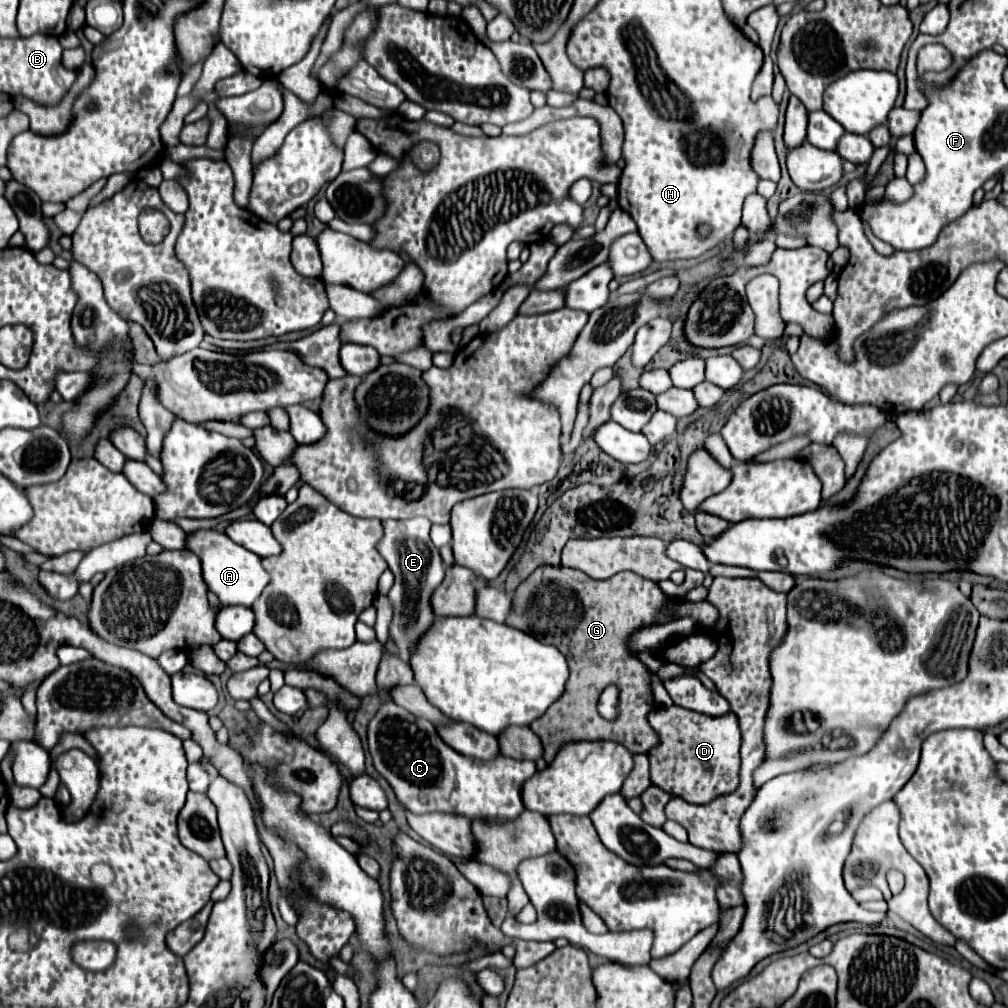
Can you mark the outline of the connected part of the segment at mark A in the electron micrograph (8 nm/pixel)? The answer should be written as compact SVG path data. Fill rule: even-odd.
M197 530L187 536L187 548L201 558L203 580L207 582L209 590L219 596L223 606L233 606L233 604L253 606L253 602L261 596L261 590L271 580L269 572L265 572L265 568L261 566L261 556L235 544L231 538L227 538L221 532Z

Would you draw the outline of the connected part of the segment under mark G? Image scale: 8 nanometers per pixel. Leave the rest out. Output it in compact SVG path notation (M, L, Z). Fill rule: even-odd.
M541 566L537 568L513 594L513 608L507 618L507 624L523 630L531 636L535 636L543 644L551 644L559 648L569 662L569 682L565 688L565 694L541 716L531 724L531 730L541 738L543 742L543 758L547 764L551 764L561 750L563 744L569 742L579 742L579 740L613 740L629 748L631 752L647 754L653 746L659 744L657 732L647 722L647 716L651 712L651 704L657 704L653 698L653 688L651 688L651 670L629 650L629 640L633 634L637 634L641 628L651 628L667 622L675 622L679 618L691 616L695 626L709 626L717 622L717 608L709 604L707 600L703 602L671 602L663 590L659 588L657 582L645 580L643 576L637 576L635 572L619 572L607 580L593 580L587 574L581 574L581 570L573 568L563 568L563 566ZM615 682L619 686L619 718L615 722L609 722L599 716L597 712L597 700L603 688Z

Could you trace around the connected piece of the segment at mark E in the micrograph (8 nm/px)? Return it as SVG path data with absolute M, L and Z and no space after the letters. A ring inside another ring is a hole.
M409 518L409 520L383 520L383 538L377 546L389 570L395 574L395 584L389 590L387 598L393 606L393 620L389 624L389 638L397 646L399 658L409 664L411 654L425 632L433 626L435 614L431 608L433 590L445 578L445 564L441 560L439 550L433 546L429 538L431 522L425 518Z

